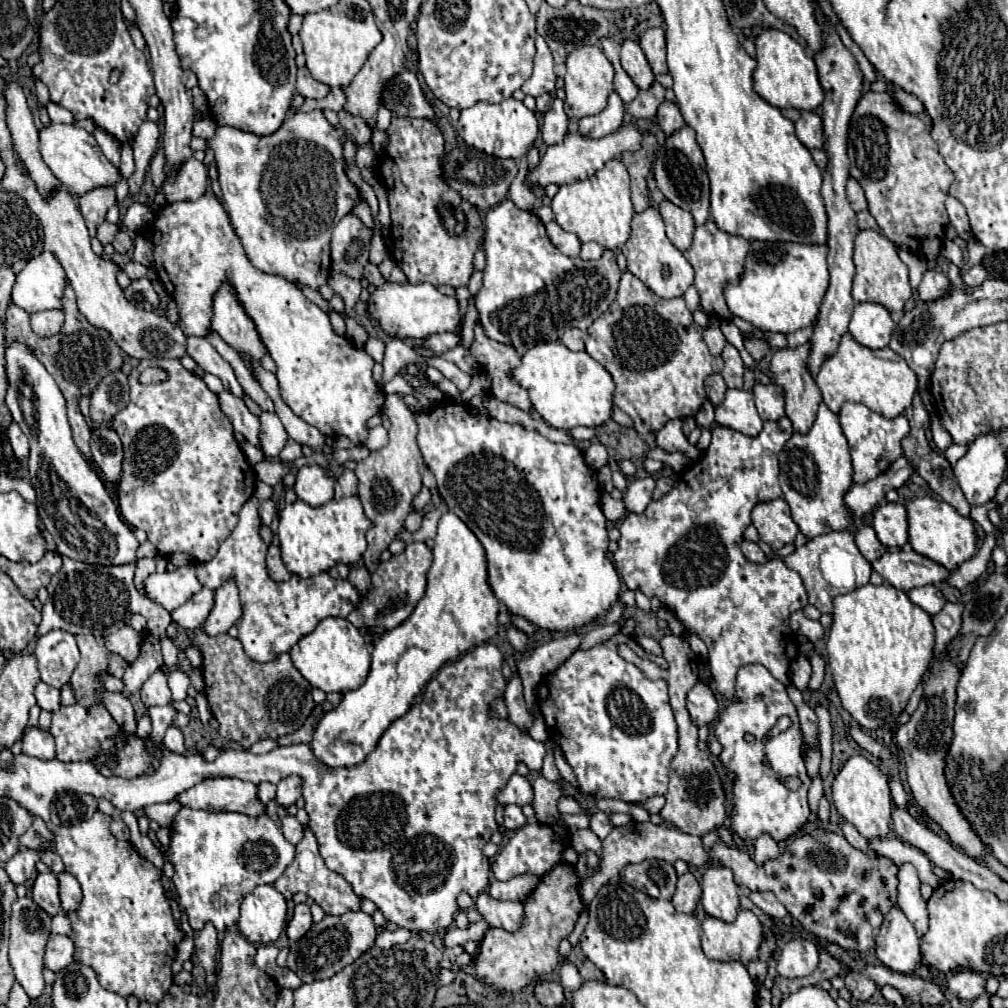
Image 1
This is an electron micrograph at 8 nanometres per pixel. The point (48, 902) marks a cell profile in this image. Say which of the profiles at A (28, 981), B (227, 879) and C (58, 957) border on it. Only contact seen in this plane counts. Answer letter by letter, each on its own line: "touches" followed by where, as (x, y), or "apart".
A: touches (40, 906)
B: apart
C: apart

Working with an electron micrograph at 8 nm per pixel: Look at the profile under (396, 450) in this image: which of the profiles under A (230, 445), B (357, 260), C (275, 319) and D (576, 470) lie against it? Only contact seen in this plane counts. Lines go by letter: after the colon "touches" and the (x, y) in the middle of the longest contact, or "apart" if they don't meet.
A: apart
B: apart
C: touches (383, 404)
D: touches (416, 442)

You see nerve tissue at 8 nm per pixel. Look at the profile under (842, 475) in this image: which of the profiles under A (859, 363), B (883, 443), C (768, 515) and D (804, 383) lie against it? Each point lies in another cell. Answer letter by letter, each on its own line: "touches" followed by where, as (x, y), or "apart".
A: touches (828, 408)
B: touches (848, 447)
C: touches (791, 513)
D: touches (812, 422)

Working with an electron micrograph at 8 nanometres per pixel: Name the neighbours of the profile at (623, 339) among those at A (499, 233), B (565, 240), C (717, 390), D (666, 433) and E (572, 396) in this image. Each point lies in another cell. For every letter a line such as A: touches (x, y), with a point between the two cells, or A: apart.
A: touches (599, 317)
B: apart
C: touches (704, 382)
D: touches (667, 421)
E: touches (606, 371)

